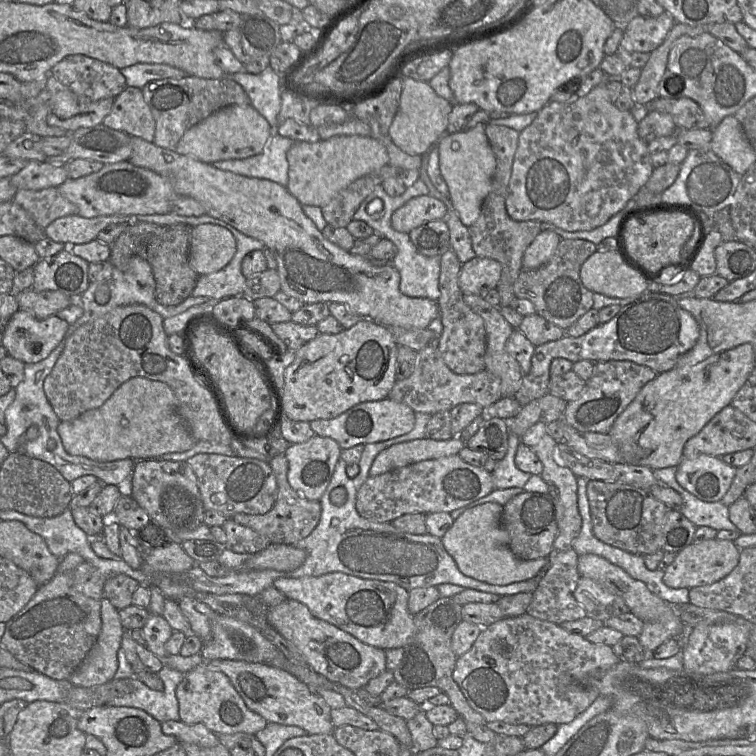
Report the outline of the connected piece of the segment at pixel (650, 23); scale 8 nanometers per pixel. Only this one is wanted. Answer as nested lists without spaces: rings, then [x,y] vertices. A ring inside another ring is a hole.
[[[666,11],[657,17],[637,15],[626,24],[619,47],[629,53],[650,53],[663,43],[675,23]]]

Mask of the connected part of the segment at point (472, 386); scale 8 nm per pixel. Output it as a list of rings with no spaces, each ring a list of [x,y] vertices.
[[[437,341],[418,351],[412,374],[396,381],[387,398],[408,405],[414,412],[433,415],[450,411],[461,403],[475,403],[488,408],[501,398],[500,379],[487,370],[475,374],[456,374],[445,364],[437,348]]]

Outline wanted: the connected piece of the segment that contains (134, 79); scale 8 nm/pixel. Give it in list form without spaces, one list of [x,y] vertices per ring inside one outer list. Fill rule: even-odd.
[[[138,63],[120,69],[126,79],[126,85],[142,89],[148,82],[166,78],[180,79],[188,74],[166,64]]]

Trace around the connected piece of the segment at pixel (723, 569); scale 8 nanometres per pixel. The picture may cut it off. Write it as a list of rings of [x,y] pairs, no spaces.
[[[710,539],[694,541],[676,554],[675,560],[664,569],[663,581],[671,588],[693,588],[712,584],[726,577],[738,564],[740,549],[731,540]]]

